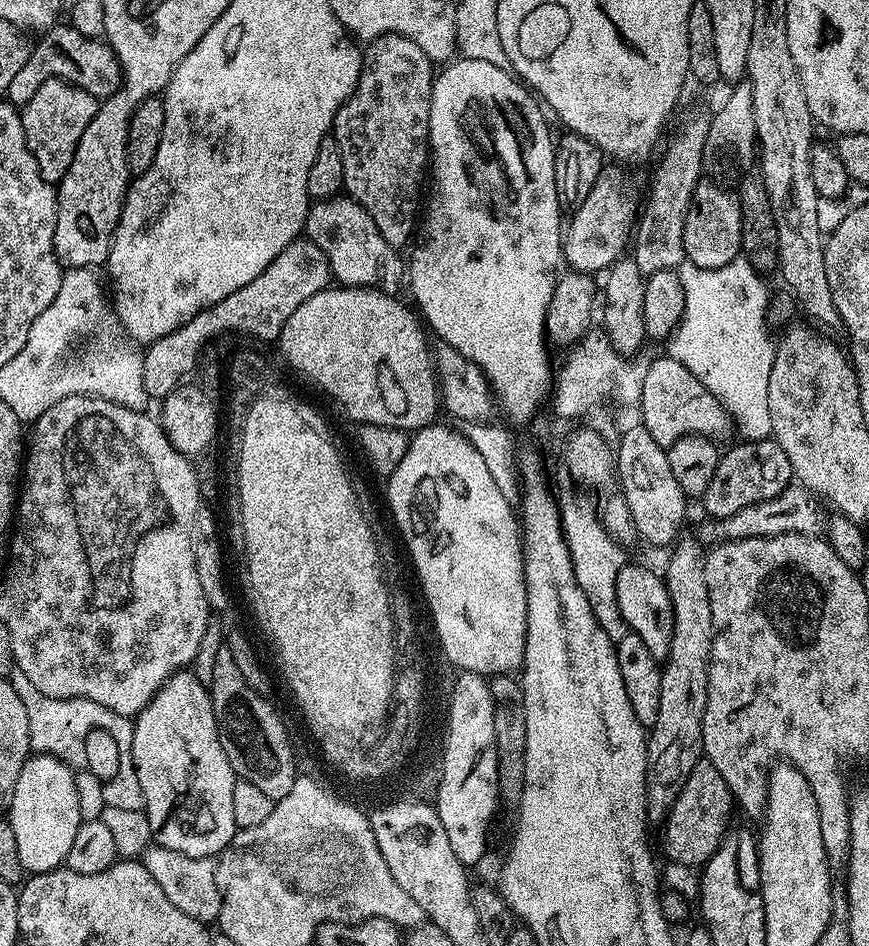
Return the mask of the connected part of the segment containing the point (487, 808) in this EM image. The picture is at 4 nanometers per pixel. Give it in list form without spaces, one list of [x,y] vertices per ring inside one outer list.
[[[467,676],[462,689],[466,714],[457,712],[456,707],[449,707],[446,715],[448,741],[442,744],[442,762],[444,758],[444,777],[440,780],[440,789],[436,792],[434,807],[442,826],[446,830],[446,838],[450,838],[450,846],[454,846],[454,854],[466,866],[476,864],[484,856],[488,848],[488,831],[492,828],[492,819],[496,816],[496,807],[502,804],[499,790],[499,758],[496,751],[494,734],[494,710],[492,689],[485,678]]]

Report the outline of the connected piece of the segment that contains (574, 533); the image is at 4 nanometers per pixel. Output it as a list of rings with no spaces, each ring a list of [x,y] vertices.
[[[576,496],[569,502],[568,508],[563,509],[564,541],[568,544],[570,558],[574,562],[574,578],[586,596],[586,602],[590,602],[590,610],[594,610],[594,618],[606,630],[606,634],[612,641],[618,642],[629,632],[627,622],[623,620],[618,608],[618,598],[615,597],[615,582],[618,572],[626,563],[624,557],[625,545],[611,536],[600,522],[597,509],[588,500]]]

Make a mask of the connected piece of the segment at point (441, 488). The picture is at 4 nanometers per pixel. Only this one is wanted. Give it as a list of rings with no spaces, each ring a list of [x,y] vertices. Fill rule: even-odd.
[[[441,422],[427,424],[424,428],[415,429],[411,433],[406,450],[406,458],[398,462],[398,466],[387,477],[388,504],[392,507],[392,516],[400,527],[399,534],[406,545],[412,544],[414,566],[420,567],[420,577],[424,588],[428,588],[430,606],[436,608],[436,625],[438,638],[444,639],[446,654],[452,656],[456,664],[464,664],[464,669],[482,670],[485,678],[512,674],[524,663],[524,647],[526,646],[526,626],[528,625],[528,603],[526,602],[526,582],[524,581],[524,546],[522,543],[522,524],[514,511],[513,501],[505,498],[504,491],[490,474],[490,466],[486,466],[486,458],[474,450],[474,446],[455,427],[447,428]]]

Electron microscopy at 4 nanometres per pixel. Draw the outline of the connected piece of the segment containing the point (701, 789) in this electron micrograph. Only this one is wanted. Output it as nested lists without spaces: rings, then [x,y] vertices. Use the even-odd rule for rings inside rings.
[[[701,758],[694,766],[694,770],[690,770],[690,778],[686,778],[686,786],[682,786],[678,798],[663,821],[665,854],[676,864],[697,864],[697,866],[707,864],[718,850],[724,833],[729,831],[728,819],[731,818],[732,812],[734,813],[732,791],[726,786],[726,782],[722,782],[722,774],[718,774],[718,770],[714,770],[714,766],[709,760]]]

